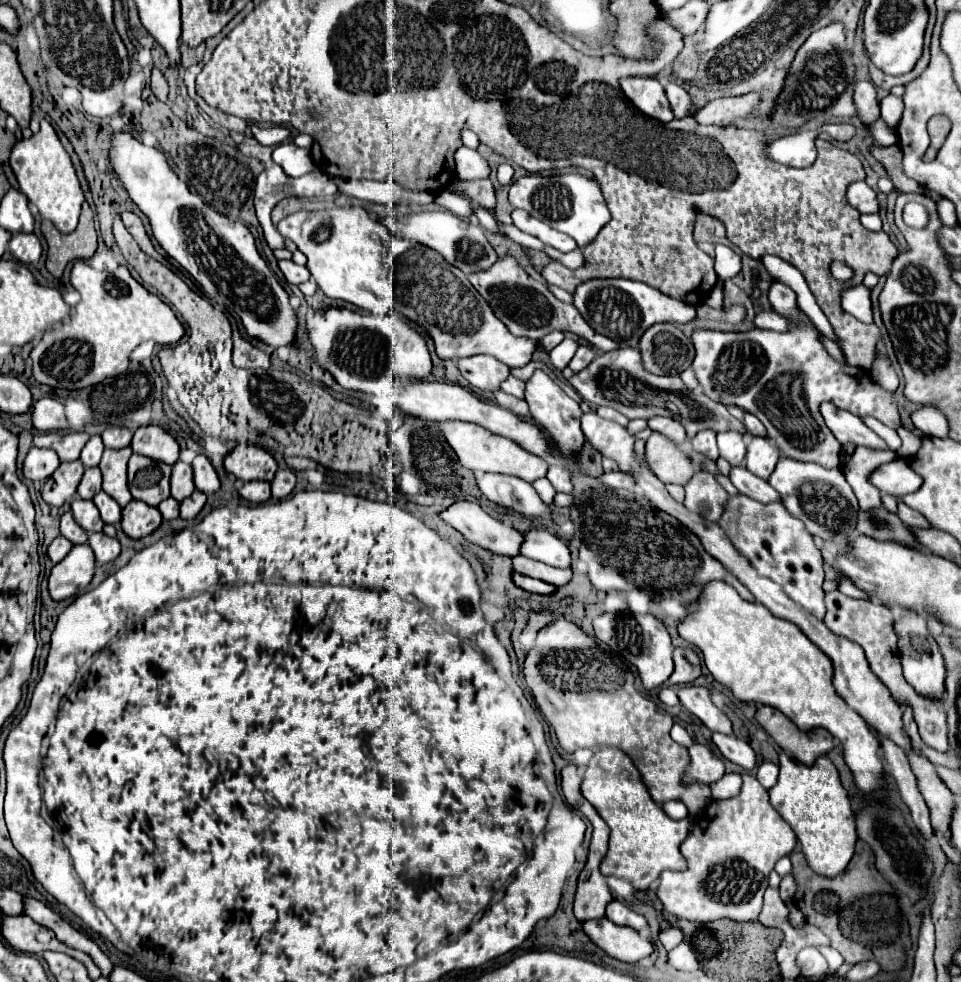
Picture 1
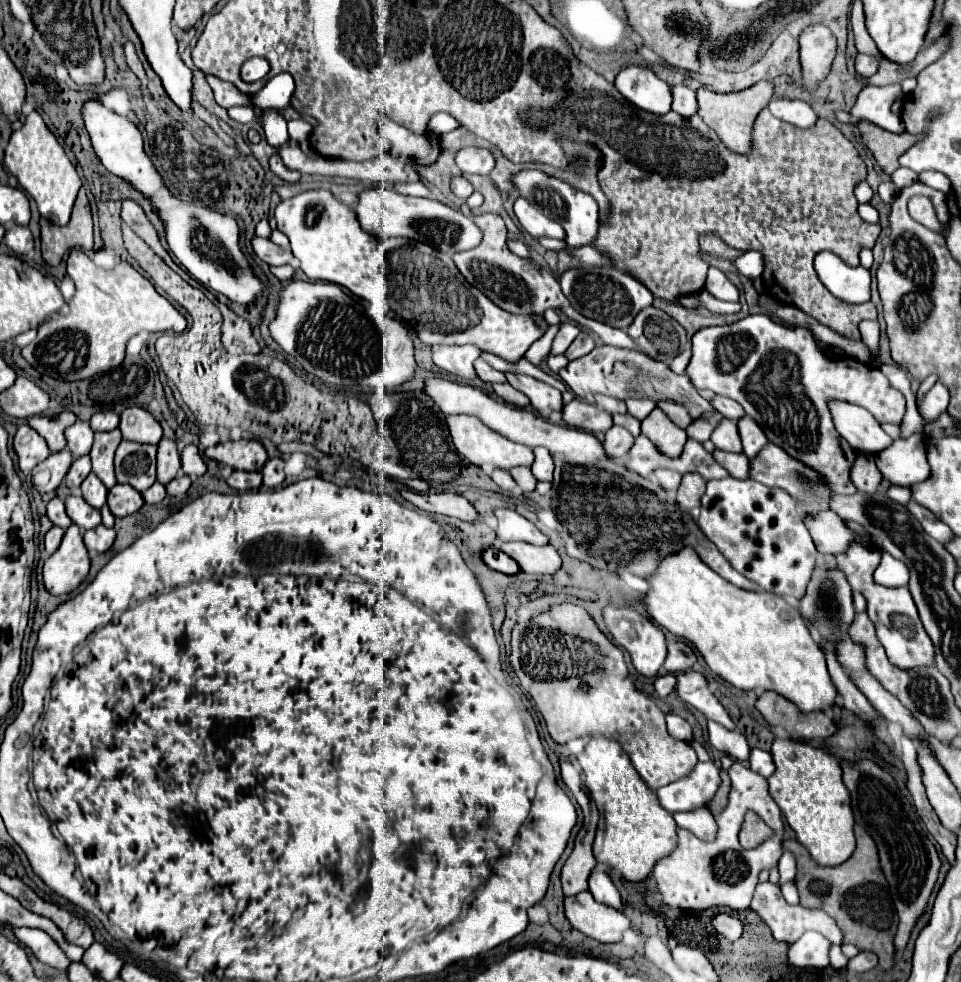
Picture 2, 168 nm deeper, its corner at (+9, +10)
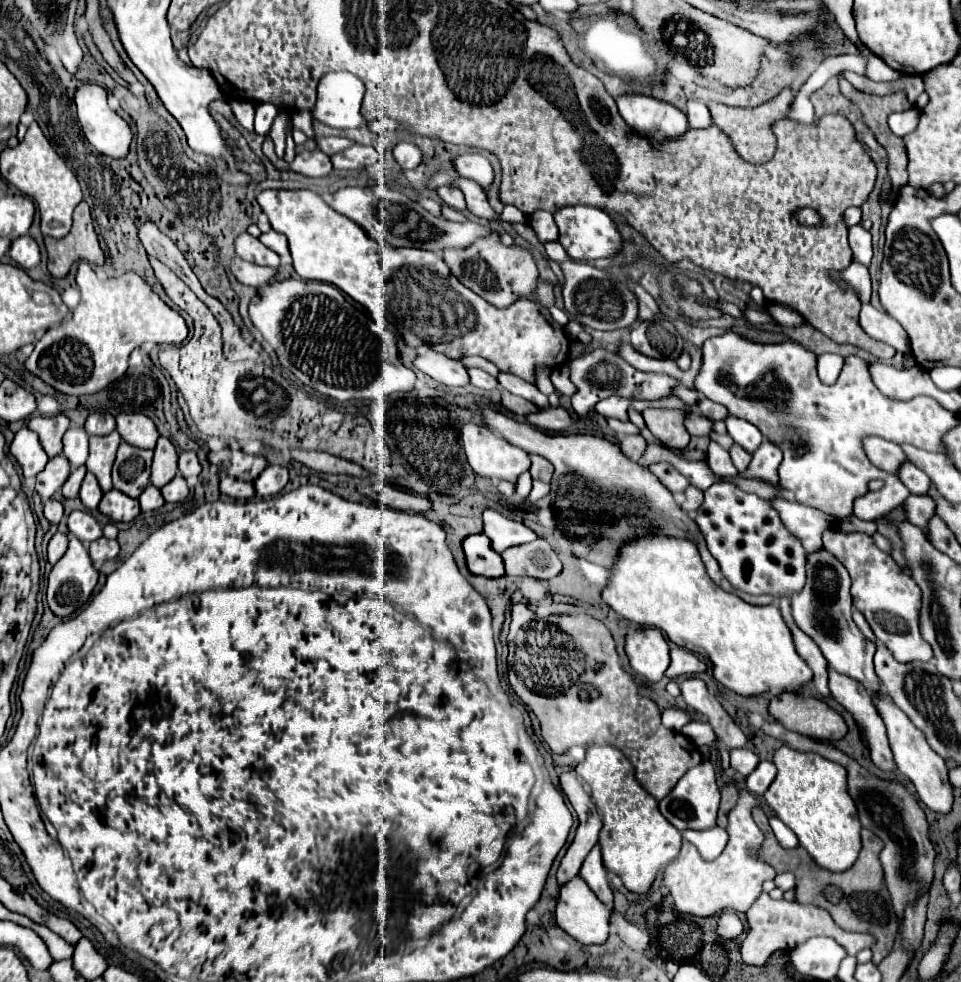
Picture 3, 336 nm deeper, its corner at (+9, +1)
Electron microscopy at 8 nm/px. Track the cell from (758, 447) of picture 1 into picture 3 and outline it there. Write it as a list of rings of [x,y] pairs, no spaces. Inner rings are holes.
[[[729,415],[725,419],[725,425],[727,425],[727,433],[731,435],[731,439],[735,443],[739,443],[747,453],[755,453],[759,449],[759,445],[763,443],[761,431],[755,425],[751,425],[749,421],[745,421],[745,419]]]

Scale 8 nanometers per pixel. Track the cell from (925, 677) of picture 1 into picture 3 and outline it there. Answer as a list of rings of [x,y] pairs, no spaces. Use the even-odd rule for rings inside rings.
[[[837,527],[823,537],[823,545],[829,553],[841,561],[851,575],[853,605],[865,615],[875,637],[893,653],[899,663],[931,661],[931,647],[919,633],[919,587],[909,575],[901,573],[895,561],[883,553],[869,535],[841,533]]]

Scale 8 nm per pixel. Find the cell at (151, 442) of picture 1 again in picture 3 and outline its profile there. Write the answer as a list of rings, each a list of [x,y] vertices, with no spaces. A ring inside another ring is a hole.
[[[141,413],[117,415],[117,431],[125,443],[139,449],[155,449],[159,439],[153,421]]]

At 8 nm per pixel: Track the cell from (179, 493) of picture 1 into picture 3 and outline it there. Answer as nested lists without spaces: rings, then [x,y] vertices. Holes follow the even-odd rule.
[[[159,437],[151,465],[151,485],[161,489],[177,475],[177,451],[167,437]]]

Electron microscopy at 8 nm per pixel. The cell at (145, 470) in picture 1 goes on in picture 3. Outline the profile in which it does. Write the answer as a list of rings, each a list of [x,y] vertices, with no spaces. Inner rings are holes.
[[[121,443],[113,465],[113,487],[129,497],[139,497],[151,483],[151,459],[153,451]]]

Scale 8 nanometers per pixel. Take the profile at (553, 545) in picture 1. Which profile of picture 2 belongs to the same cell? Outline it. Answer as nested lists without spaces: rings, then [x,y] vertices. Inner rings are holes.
[[[497,508],[495,516],[499,520],[499,526],[497,526],[497,540],[499,542],[521,540],[521,542],[537,544],[537,546],[547,544],[547,536],[533,522],[523,518],[521,514],[507,510],[507,508]]]

